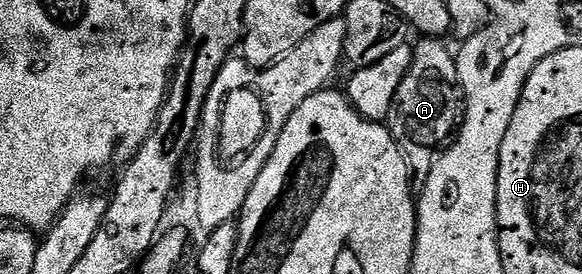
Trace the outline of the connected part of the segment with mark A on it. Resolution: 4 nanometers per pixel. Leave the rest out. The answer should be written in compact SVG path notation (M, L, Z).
M424 37L412 48L412 64L402 77L402 85L398 85L398 93L394 93L394 105L386 120L388 131L394 137L398 149L403 153L408 170L408 184L413 196L419 197L428 184L430 169L434 169L438 156L451 144L462 122L464 109L464 88L460 86L456 55L448 52L448 47L436 37Z

